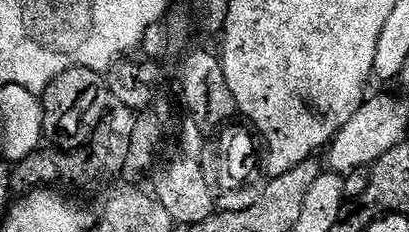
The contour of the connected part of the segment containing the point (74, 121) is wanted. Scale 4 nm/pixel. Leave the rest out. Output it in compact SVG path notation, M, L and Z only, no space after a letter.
M72 68L62 72L42 91L40 97L44 116L42 133L45 141L60 151L79 151L104 121L110 105L105 77L99 71L88 68Z

